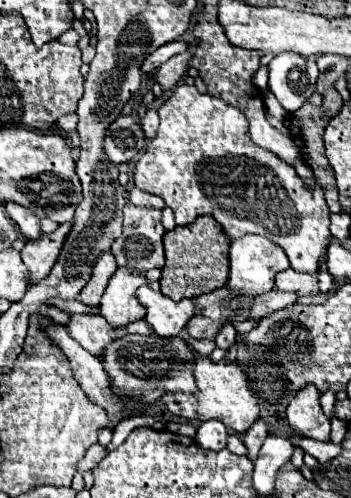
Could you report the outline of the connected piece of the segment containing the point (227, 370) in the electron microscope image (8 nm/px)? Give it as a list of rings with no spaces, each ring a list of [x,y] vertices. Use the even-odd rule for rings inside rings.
[[[196,355],[194,357],[194,379],[198,385],[196,393],[164,393],[162,401],[168,407],[170,413],[184,417],[188,421],[210,421],[218,419],[222,421],[228,429],[236,433],[246,433],[246,429],[258,419],[260,409],[258,409],[258,399],[250,393],[248,389],[248,379],[244,371],[238,367],[238,363],[232,361],[220,361],[214,363],[210,355]]]

